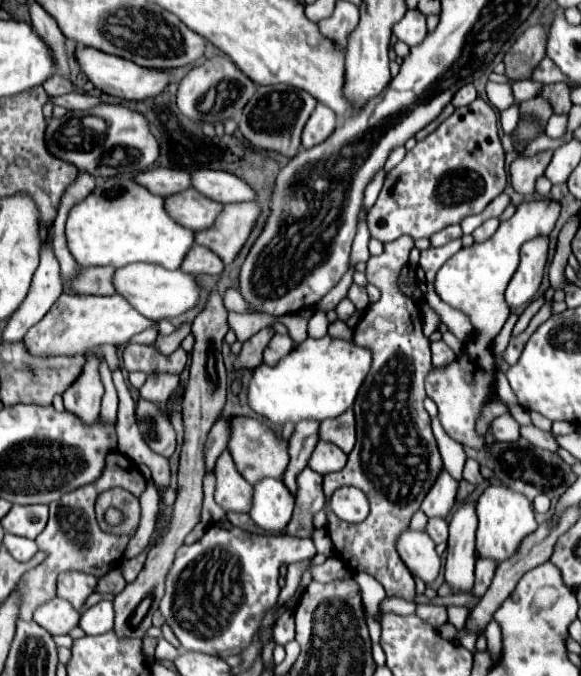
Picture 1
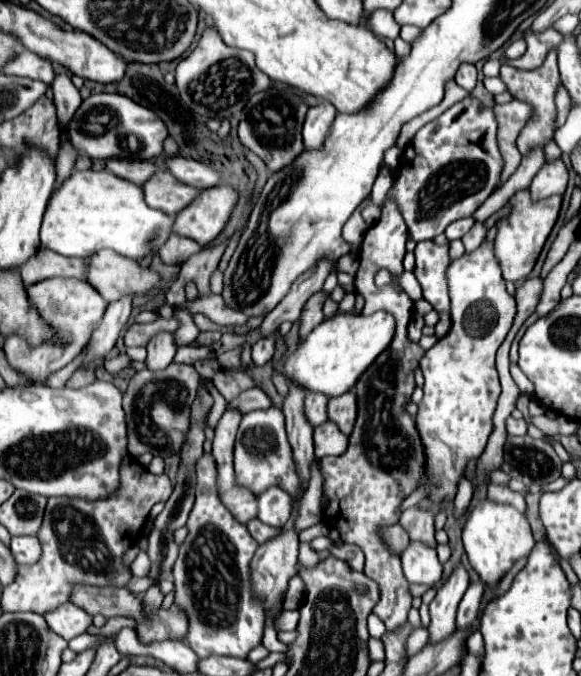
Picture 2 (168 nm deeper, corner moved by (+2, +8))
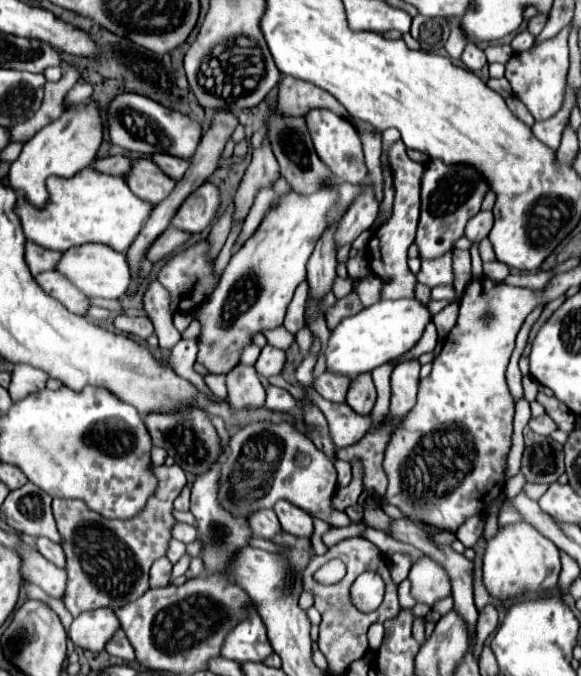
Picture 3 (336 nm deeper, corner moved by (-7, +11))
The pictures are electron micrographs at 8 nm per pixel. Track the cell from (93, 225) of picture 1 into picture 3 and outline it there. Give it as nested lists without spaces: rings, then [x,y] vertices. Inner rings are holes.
[[[84,168],[70,178],[50,176],[46,188],[48,200],[44,206],[38,208],[24,196],[18,196],[14,212],[22,220],[24,236],[48,250],[62,252],[78,244],[100,242],[116,252],[126,252],[152,212],[152,204],[146,204],[130,192],[124,176],[100,174],[92,168]]]

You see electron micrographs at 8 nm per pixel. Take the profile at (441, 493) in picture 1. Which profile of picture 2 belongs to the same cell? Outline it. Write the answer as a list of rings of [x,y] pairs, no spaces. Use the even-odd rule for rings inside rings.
[[[409,507],[403,511],[401,515],[401,525],[407,529],[411,539],[421,539],[425,543],[429,543],[431,547],[435,547],[435,513],[431,507]]]

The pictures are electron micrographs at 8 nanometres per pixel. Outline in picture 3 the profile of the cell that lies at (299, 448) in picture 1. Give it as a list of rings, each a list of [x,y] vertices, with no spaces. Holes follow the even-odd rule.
[[[324,372],[320,378],[314,380],[314,388],[318,394],[322,394],[326,400],[330,402],[344,402],[346,400],[346,392],[350,386],[350,378],[348,376],[338,376],[334,372]]]

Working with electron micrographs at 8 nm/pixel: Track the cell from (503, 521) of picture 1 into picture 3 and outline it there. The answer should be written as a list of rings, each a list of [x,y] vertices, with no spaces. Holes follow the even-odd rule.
[[[526,522],[498,528],[498,534],[486,542],[484,586],[488,594],[496,600],[514,600],[516,596],[522,596],[526,592],[554,590],[560,570],[562,566],[558,548]]]

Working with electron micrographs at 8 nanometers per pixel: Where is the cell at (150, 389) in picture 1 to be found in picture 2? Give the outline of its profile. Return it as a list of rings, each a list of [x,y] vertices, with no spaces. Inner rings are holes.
[[[161,333],[157,335],[157,339],[153,339],[153,343],[149,343],[147,347],[147,369],[151,371],[161,371],[167,369],[173,361],[177,353],[177,343],[173,339],[171,333]]]

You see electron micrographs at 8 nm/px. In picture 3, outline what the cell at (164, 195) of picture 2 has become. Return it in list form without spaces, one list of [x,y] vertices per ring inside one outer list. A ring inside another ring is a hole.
[[[138,158],[132,162],[130,170],[124,174],[130,190],[150,204],[158,204],[164,200],[172,188],[176,186],[174,180],[170,180],[166,174],[158,170],[158,166],[148,158]]]

